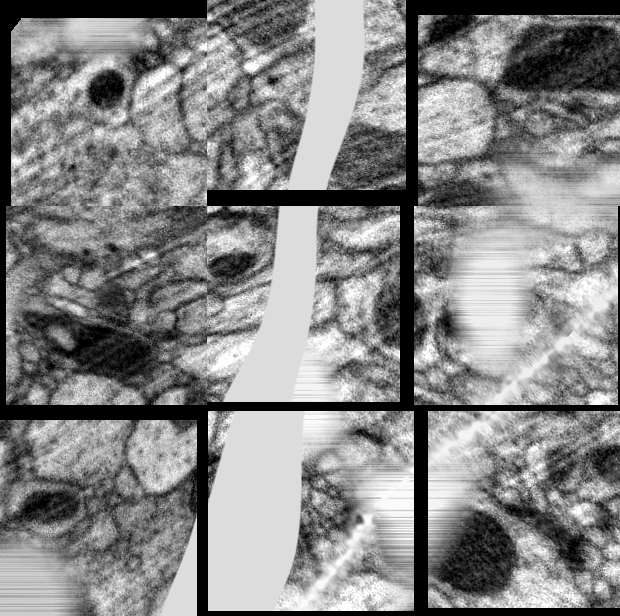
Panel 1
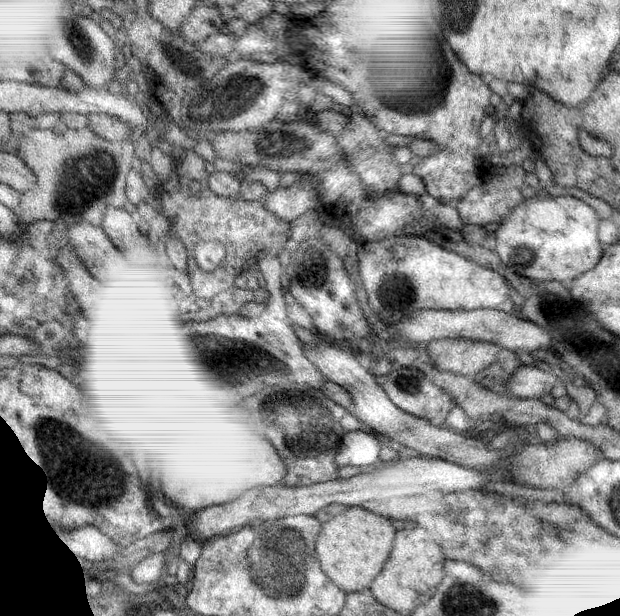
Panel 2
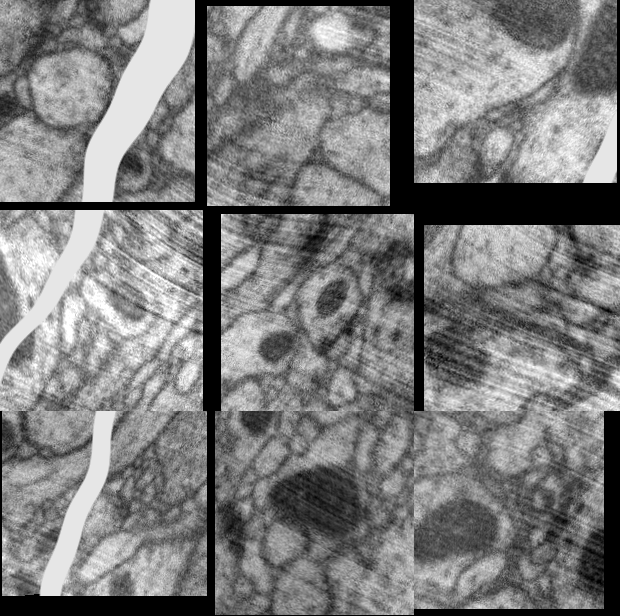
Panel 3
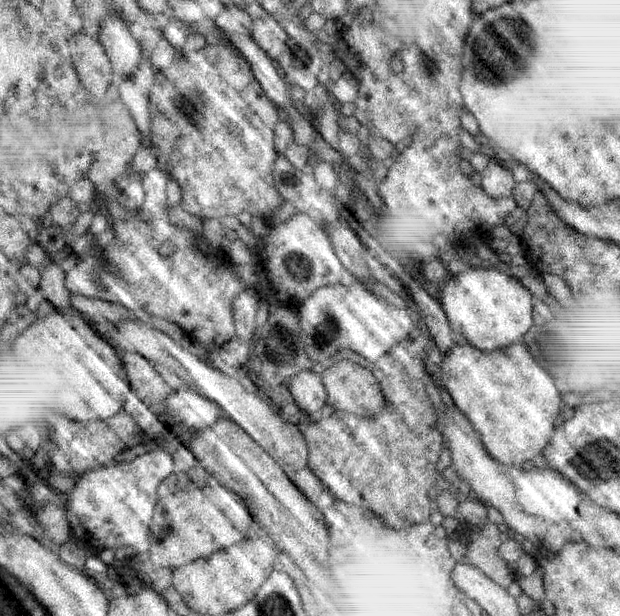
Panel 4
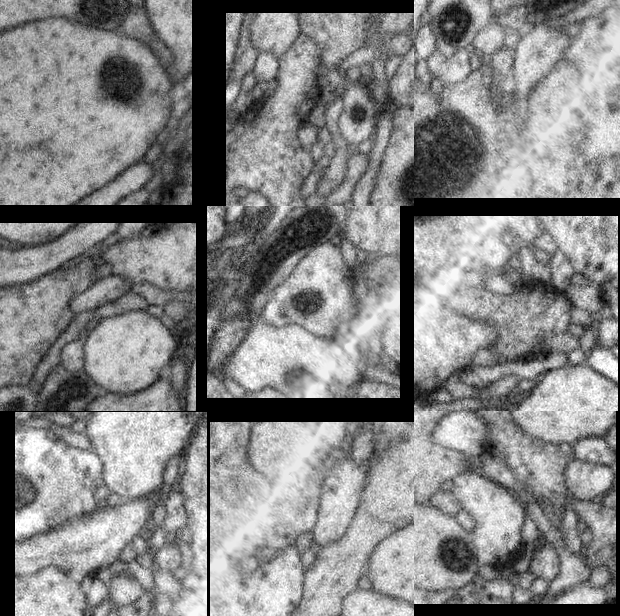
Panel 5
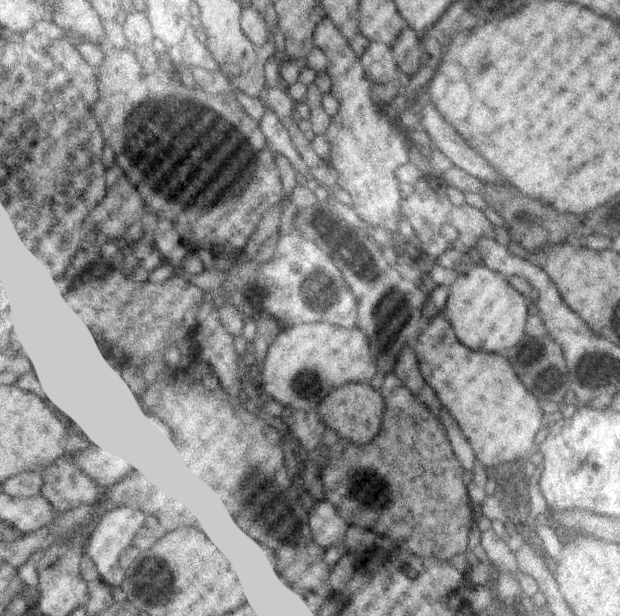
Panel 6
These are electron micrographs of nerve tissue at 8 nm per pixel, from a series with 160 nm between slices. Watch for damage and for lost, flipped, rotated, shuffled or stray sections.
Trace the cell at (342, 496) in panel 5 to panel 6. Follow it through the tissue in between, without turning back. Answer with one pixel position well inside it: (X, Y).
(328, 527)

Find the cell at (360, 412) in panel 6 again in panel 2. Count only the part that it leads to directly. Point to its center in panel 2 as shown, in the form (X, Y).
(474, 358)

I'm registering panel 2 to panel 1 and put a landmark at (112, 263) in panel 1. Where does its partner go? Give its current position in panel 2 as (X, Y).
(528, 424)

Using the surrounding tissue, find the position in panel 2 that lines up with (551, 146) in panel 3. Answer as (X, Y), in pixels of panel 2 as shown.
(451, 133)

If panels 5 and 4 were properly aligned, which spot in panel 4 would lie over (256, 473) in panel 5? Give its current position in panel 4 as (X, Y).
(363, 420)

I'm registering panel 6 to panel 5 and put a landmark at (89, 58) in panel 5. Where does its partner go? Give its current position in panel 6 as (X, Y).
(522, 43)

